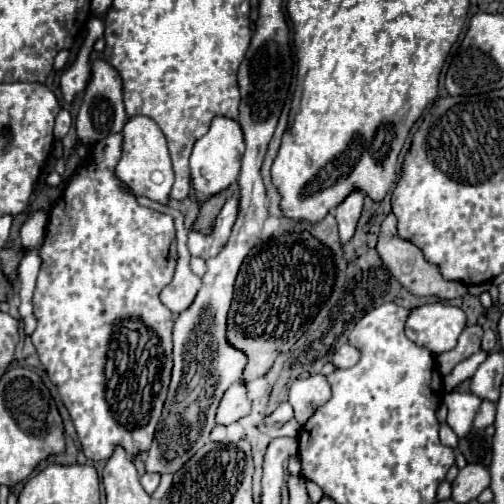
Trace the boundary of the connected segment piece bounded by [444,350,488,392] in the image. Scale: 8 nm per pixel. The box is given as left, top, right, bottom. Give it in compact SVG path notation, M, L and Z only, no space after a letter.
M480 350L480 352L472 354L470 358L466 358L464 362L460 362L460 364L444 378L444 388L450 392L450 390L454 390L454 386L458 386L462 380L470 378L470 376L476 372L478 364L486 360L486 356L488 356L488 352L486 352L486 350Z

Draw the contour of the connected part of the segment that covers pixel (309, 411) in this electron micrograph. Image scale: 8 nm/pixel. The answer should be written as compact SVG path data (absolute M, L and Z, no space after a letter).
M314 374L304 380L296 380L290 388L290 404L294 408L294 418L298 424L306 424L306 420L330 400L330 384L324 374Z

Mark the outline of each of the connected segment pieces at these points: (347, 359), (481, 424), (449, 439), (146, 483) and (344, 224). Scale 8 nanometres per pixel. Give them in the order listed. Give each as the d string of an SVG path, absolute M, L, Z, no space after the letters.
M352 344L340 346L340 348L334 352L334 356L332 356L332 362L334 362L336 368L350 368L350 366L354 366L358 360L360 360L360 352L358 352L358 348L354 348Z
M484 400L474 416L474 428L486 428L494 422L494 416L496 416L496 406L494 402L490 400Z
M440 424L440 440L450 448L458 446L458 436L454 436L454 430L448 424Z
M146 472L146 474L140 478L140 484L142 484L142 488L144 488L148 494L152 494L152 492L158 488L160 478L162 478L162 476L158 476L158 474L148 474L148 472Z
M350 192L350 196L346 196L346 200L342 204L338 204L338 208L334 208L334 216L338 222L342 244L346 244L352 238L352 234L356 230L356 222L362 212L362 204L364 204L364 194Z

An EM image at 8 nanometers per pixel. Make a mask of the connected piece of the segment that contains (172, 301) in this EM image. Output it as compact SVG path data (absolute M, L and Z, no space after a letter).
M126 186L126 190L142 204L142 206L148 206L148 208L154 208L154 210L164 210L166 214L170 214L174 218L174 224L176 224L176 240L178 240L178 262L176 262L176 270L174 270L174 276L172 276L172 282L168 286L164 286L164 290L160 292L160 300L162 304L178 314L182 310L186 310L198 288L200 288L200 278L196 274L192 274L192 270L188 268L188 262L190 262L190 252L186 248L186 228L184 228L184 214L180 210L172 210L170 206L166 204L158 204L158 202L152 202L144 196L138 196L130 186Z

